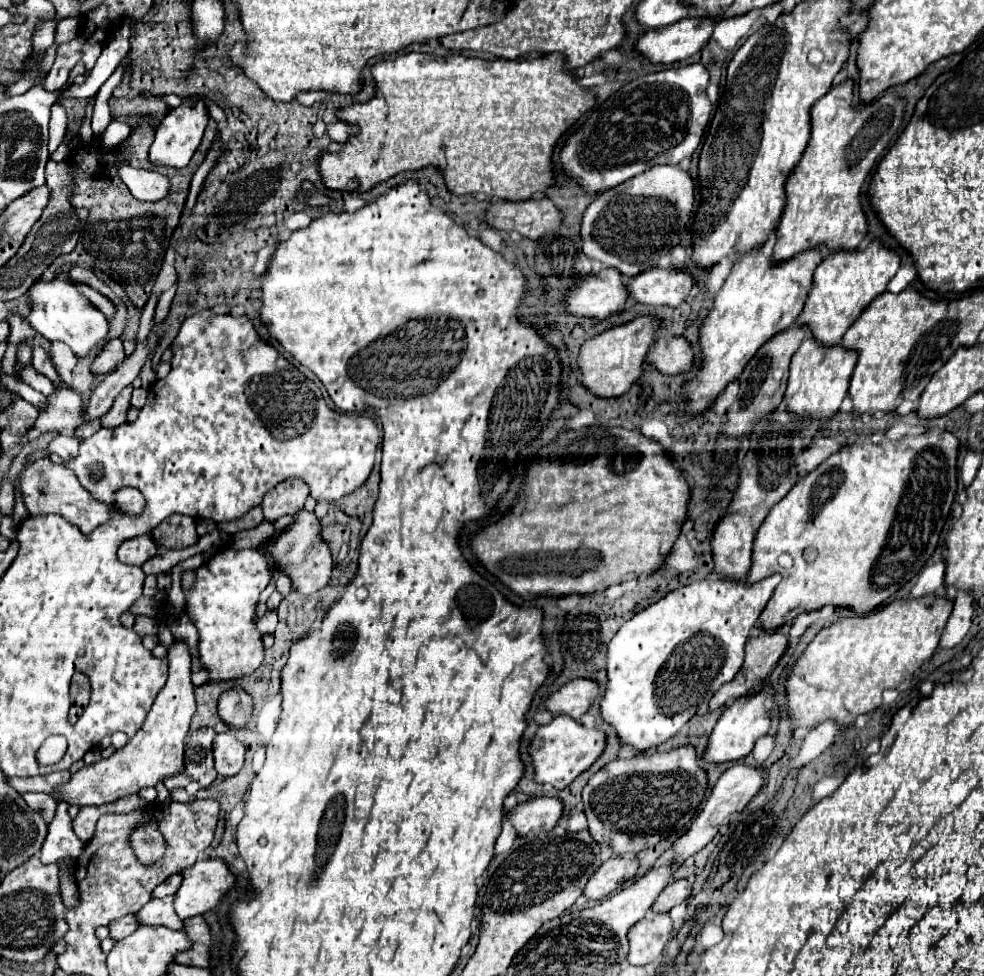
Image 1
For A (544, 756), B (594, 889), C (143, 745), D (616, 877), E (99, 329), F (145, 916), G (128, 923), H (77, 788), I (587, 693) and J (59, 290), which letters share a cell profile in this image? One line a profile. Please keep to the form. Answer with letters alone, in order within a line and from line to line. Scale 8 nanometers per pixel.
A
B D
C H
E J
F
G
I

